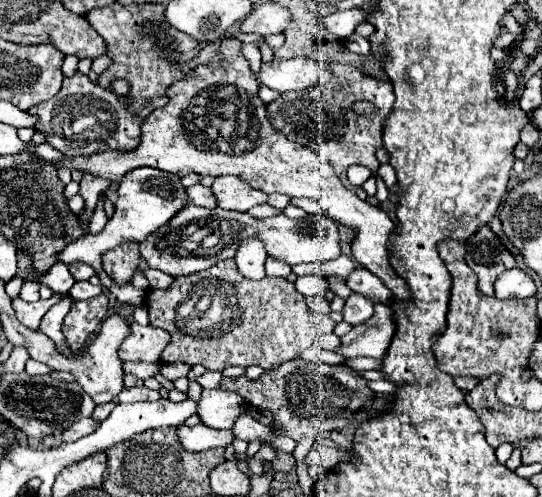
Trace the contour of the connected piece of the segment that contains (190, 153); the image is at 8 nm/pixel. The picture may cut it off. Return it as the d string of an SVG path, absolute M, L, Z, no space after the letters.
M224 38L222 46L218 48L222 60L220 64L200 64L200 68L194 68L192 72L188 72L188 76L176 84L172 84L172 88L168 88L166 96L168 96L168 104L164 108L158 108L154 112L150 112L144 122L142 122L142 142L136 150L132 152L104 152L104 154L96 154L90 158L66 158L60 164L54 164L58 168L68 168L74 170L78 168L80 172L92 172L96 176L102 178L110 178L114 182L120 182L122 176L134 168L140 166L152 166L176 176L186 176L190 172L200 174L200 176L222 176L222 174L232 174L242 178L244 182L248 182L250 186L272 194L272 192L282 192L288 196L304 196L304 198L312 198L316 202L322 204L324 212L356 230L358 234L358 244L352 244L352 258L364 266L366 270L370 270L374 276L378 276L398 300L409 300L410 290L405 281L398 276L396 270L390 264L390 256L388 256L388 238L394 232L394 222L386 216L386 212L382 212L380 208L360 200L352 190L344 188L342 182L338 180L338 176L334 174L332 166L314 150L294 144L290 140L286 140L280 132L276 132L268 118L266 118L266 110L264 110L264 102L258 98L258 82L254 80L252 72L250 72L250 64L248 60L242 56L240 50L242 42L234 40L234 38Z

